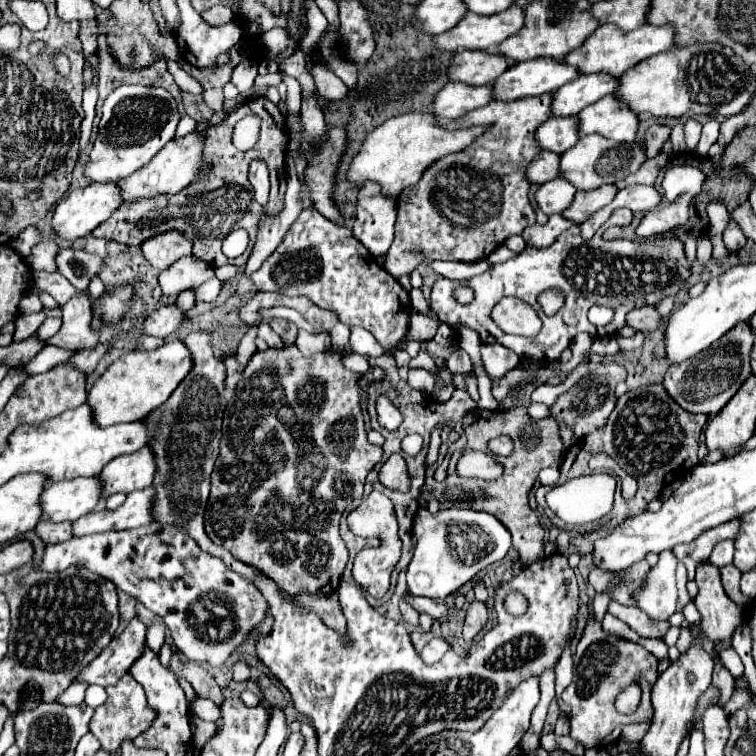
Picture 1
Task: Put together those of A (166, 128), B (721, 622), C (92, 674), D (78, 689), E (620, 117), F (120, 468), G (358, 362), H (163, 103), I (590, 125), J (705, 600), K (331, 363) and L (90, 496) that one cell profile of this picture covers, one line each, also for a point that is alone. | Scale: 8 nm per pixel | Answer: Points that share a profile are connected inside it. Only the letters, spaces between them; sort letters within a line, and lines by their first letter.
A H
B J
C
D
E I
F
G
K
L

